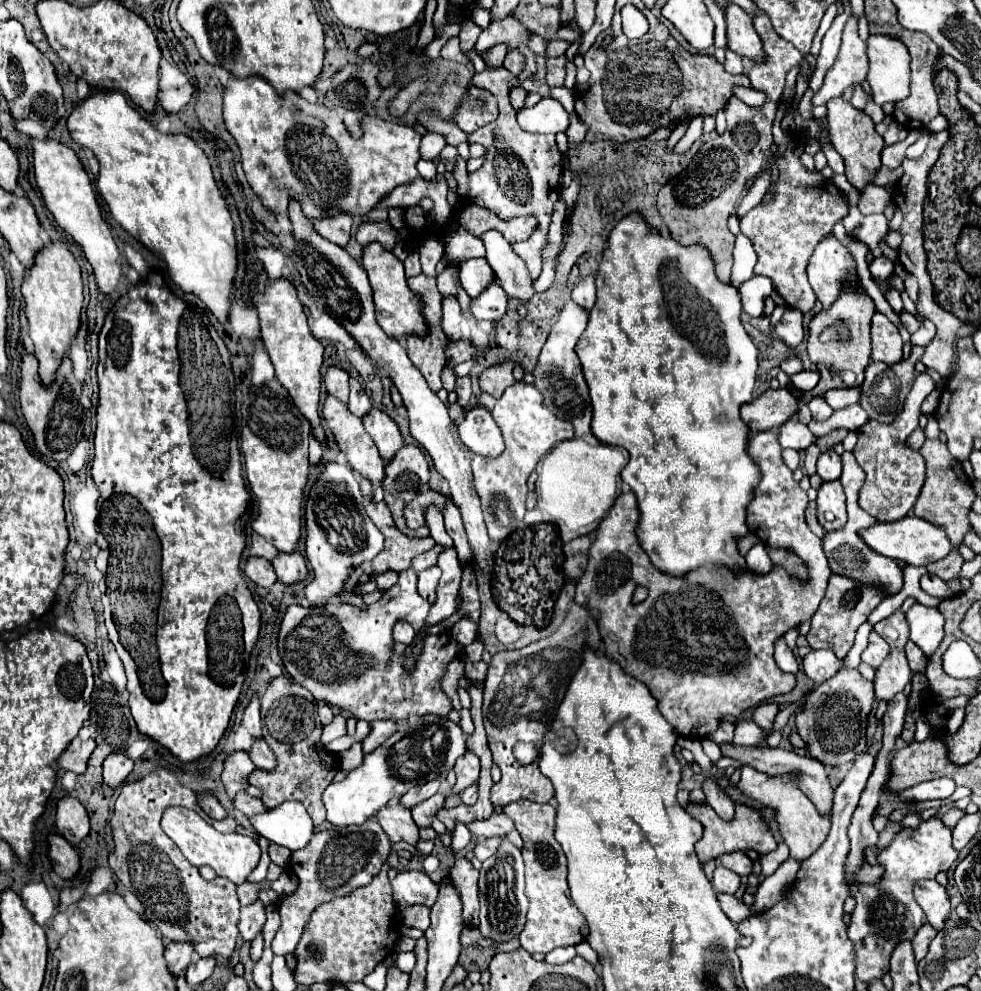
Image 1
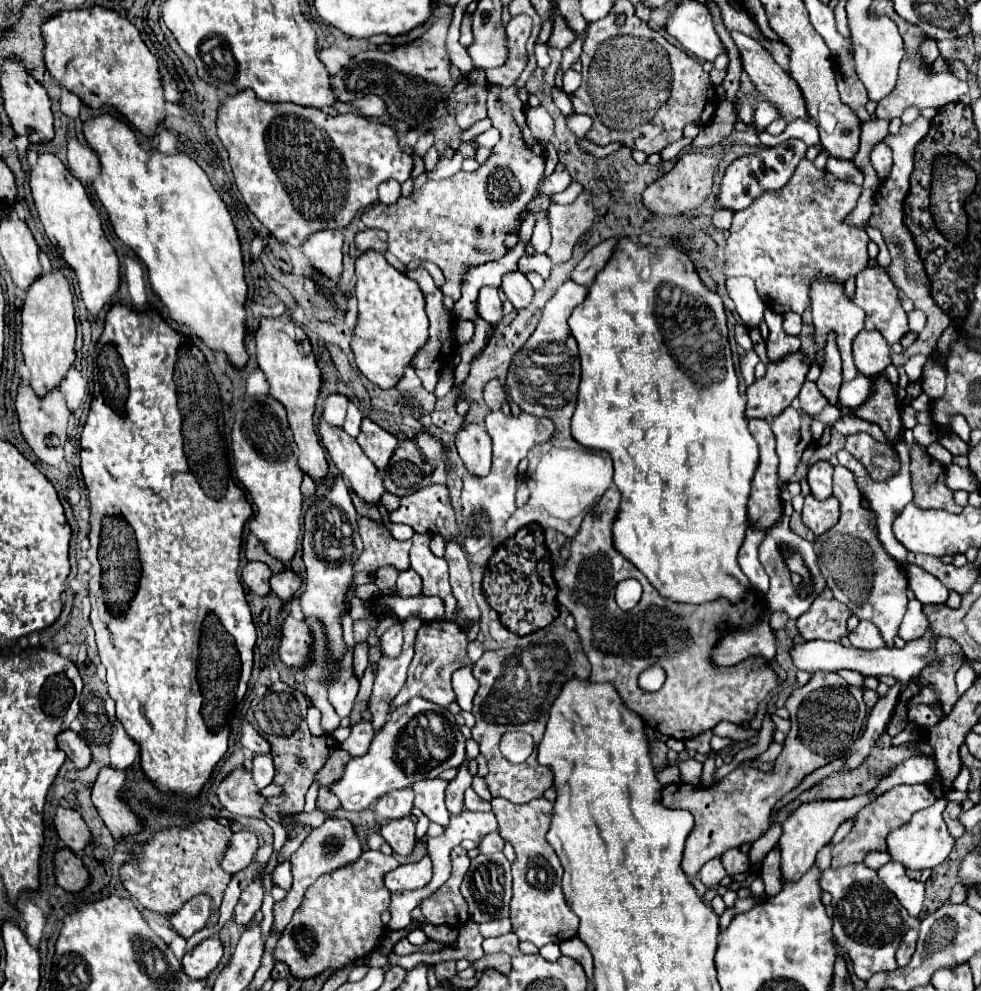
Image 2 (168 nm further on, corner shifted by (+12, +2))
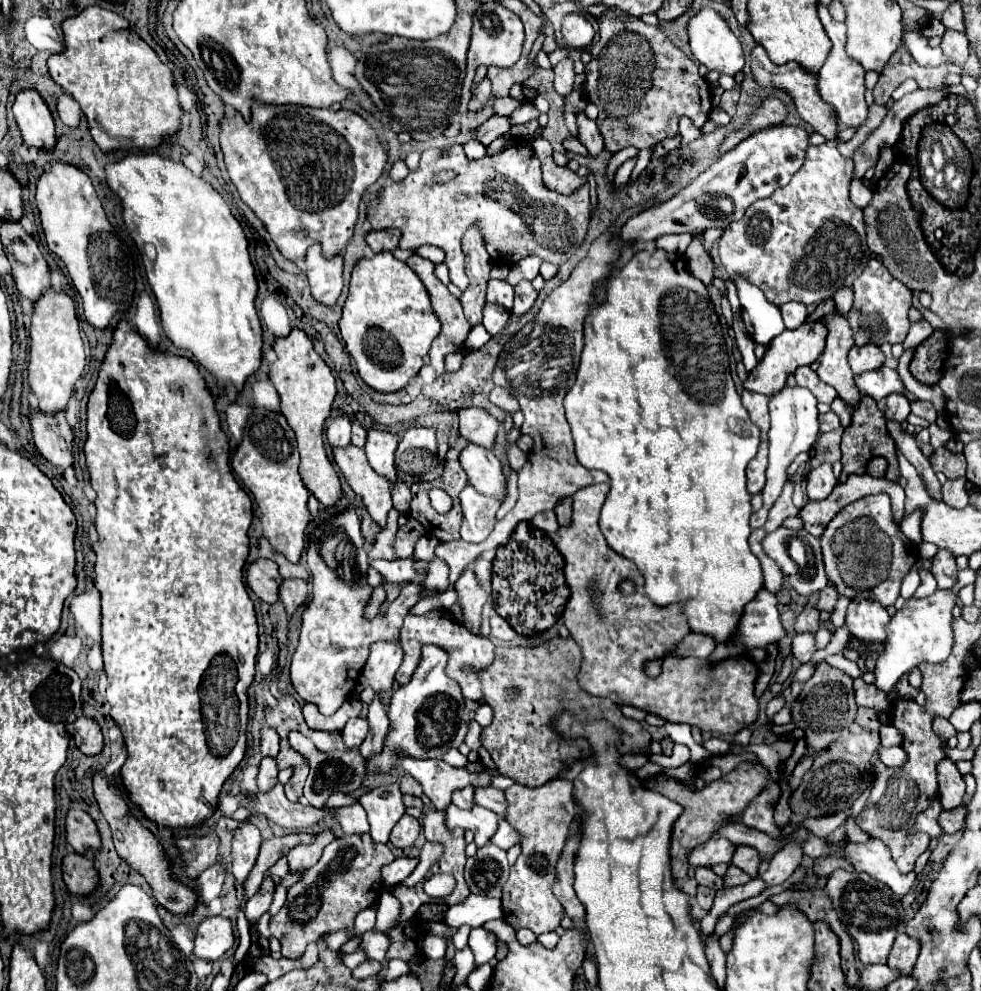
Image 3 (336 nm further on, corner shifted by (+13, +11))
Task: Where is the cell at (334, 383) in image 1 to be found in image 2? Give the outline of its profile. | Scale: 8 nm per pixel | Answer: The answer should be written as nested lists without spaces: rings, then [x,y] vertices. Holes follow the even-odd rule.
[[[330,394],[324,398],[324,414],[322,418],[336,426],[342,428],[344,426],[344,418],[346,418],[346,410],[348,410],[348,398],[342,394]]]

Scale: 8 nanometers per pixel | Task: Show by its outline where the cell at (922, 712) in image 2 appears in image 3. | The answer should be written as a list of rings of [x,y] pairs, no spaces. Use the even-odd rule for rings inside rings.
[[[935,717],[935,719],[933,719],[933,731],[935,731],[937,735],[945,737],[945,739],[949,739],[949,737],[953,737],[953,735],[957,733],[955,727],[953,727],[947,719],[943,719],[943,717]]]

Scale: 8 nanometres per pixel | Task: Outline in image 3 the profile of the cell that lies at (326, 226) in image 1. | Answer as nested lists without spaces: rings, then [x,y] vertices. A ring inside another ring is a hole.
[[[319,243],[311,245],[305,255],[307,277],[311,285],[311,295],[323,305],[335,305],[337,297],[343,289],[343,255],[333,255],[327,259],[323,251],[319,251]]]

